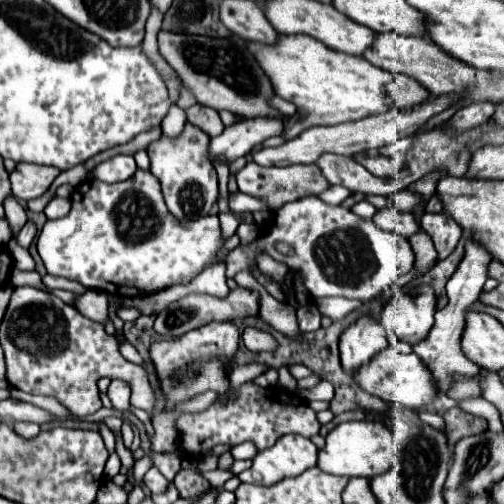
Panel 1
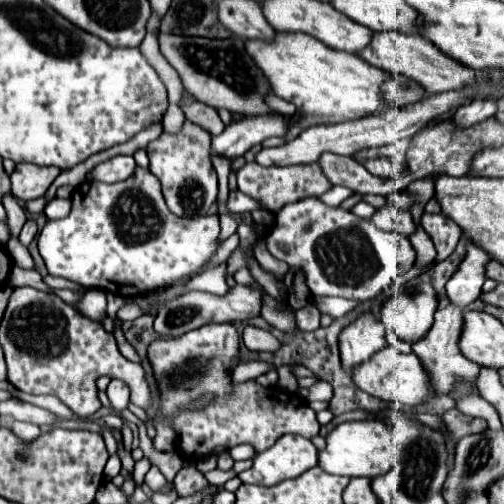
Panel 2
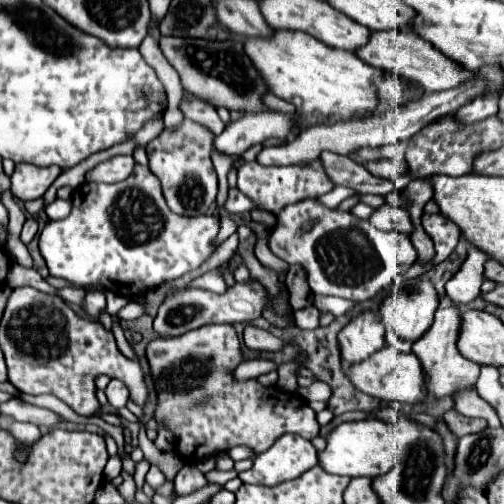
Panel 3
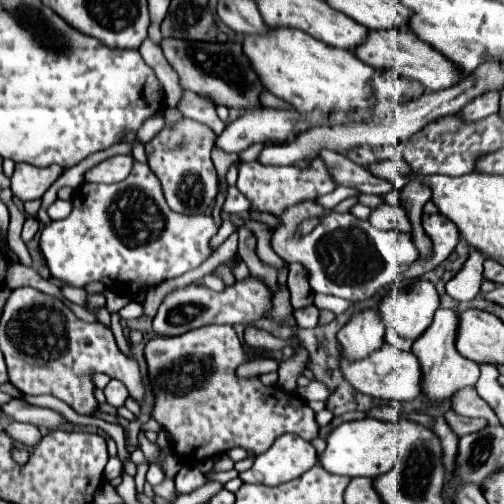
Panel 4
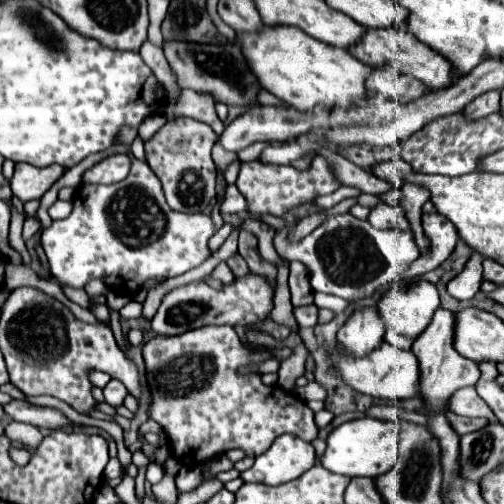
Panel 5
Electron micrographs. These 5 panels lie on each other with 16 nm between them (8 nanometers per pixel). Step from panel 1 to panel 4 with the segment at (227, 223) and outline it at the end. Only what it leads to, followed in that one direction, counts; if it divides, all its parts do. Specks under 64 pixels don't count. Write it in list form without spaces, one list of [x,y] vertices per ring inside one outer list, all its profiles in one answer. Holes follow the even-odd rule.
[[[224,220],[224,222],[222,222],[222,226],[220,226],[220,230],[216,232],[216,236],[210,240],[210,248],[212,248],[212,250],[216,250],[216,248],[218,248],[218,246],[220,246],[220,244],[222,244],[222,242],[224,242],[224,240],[234,232],[234,230],[236,230],[236,226],[234,226],[232,222]]]

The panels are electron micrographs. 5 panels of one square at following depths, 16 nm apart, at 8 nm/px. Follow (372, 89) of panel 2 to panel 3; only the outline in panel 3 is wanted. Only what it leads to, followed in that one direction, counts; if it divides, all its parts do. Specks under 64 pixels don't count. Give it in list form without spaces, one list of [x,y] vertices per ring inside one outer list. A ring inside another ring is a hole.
[[[274,30],[272,36],[252,36],[244,40],[244,52],[260,72],[262,80],[272,94],[296,106],[296,112],[308,118],[312,112],[320,112],[324,118],[356,116],[376,108],[374,80],[384,72],[364,64],[356,54],[328,48],[308,36],[306,32]]]

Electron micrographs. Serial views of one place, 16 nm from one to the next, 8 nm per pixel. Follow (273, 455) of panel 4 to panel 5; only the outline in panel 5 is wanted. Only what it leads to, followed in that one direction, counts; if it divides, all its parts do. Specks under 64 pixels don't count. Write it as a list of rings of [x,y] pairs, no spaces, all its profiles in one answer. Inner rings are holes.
[[[278,436],[272,446],[256,456],[256,462],[250,470],[242,472],[244,482],[264,482],[268,486],[278,486],[290,482],[310,470],[316,462],[316,454],[310,442],[304,442],[296,436]]]

